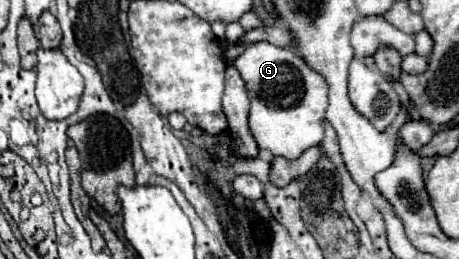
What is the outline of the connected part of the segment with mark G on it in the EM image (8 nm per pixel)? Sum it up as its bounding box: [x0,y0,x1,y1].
[234,41,328,159]

